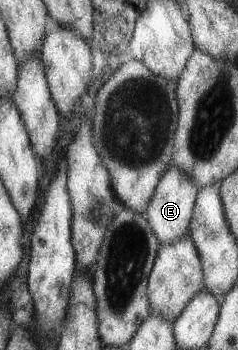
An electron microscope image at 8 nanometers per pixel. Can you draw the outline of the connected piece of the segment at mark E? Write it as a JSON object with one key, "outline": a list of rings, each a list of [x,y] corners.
{"outline":[[[176,166],[168,167],[162,173],[162,179],[156,186],[146,210],[150,229],[158,237],[159,245],[170,245],[190,233],[190,222],[198,192],[198,185],[194,185],[194,181],[190,181],[190,177],[186,173],[182,173],[182,169],[178,169]]]}

